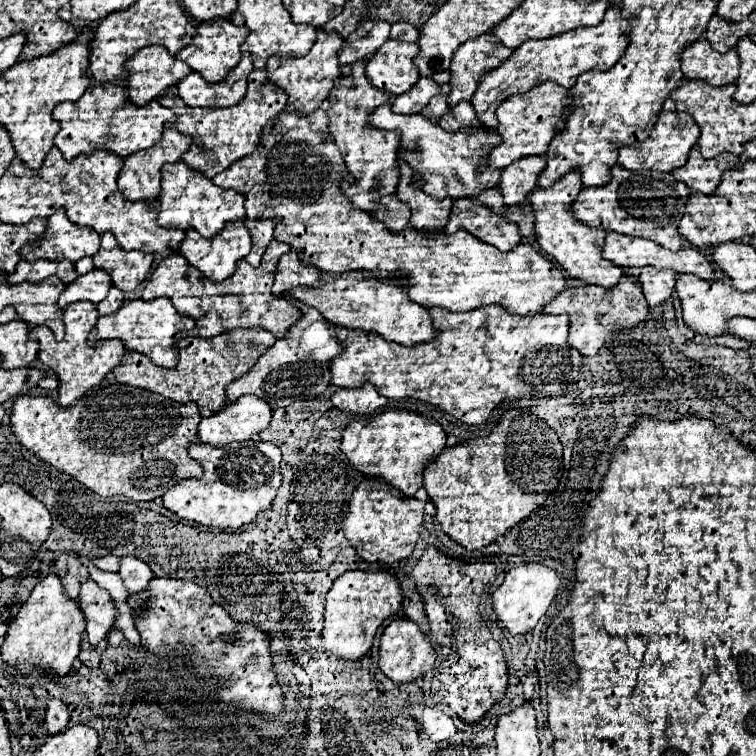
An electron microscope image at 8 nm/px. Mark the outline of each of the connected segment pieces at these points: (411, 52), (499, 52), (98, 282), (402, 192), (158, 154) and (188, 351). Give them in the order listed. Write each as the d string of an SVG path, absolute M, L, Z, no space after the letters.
M387 40L375 56L367 62L367 78L369 82L393 96L399 96L413 88L419 80L419 70L413 64L419 46L415 42Z
M481 34L463 42L451 58L451 94L447 96L449 106L457 106L463 100L471 100L481 76L505 62L515 48L503 46L495 36Z
M91 270L85 276L77 276L71 284L67 284L65 292L61 292L57 306L63 310L71 302L89 300L93 304L101 302L111 288L111 280L103 270Z
M399 164L399 184L396 194L406 202L411 210L411 224L417 230L441 232L451 214L453 200L437 200L422 190L424 181L413 180L413 170L409 164Z
M165 128L163 130L163 138L147 148L141 150L129 158L123 160L123 168L119 172L119 192L127 198L127 200L145 200L145 198L157 198L161 192L161 166L167 162L179 162L181 156L189 150L191 146L191 136L181 134L175 128Z
M235 328L231 332L225 332L215 338L183 338L179 342L179 360L175 368L159 368L151 360L147 360L145 354L139 352L127 352L123 356L121 364L113 368L115 380L119 384L131 384L137 388L145 388L151 392L157 392L169 400L175 400L179 404L195 402L199 408L209 408L211 412L217 412L225 406L225 388L235 378L249 372L259 356L273 344L273 334L261 328L255 330L243 330Z

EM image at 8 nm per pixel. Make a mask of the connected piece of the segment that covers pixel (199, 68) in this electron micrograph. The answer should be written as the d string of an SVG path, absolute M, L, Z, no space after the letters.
M213 20L199 24L191 44L187 48L181 48L175 58L187 62L195 72L199 72L207 82L221 82L241 60L241 44L245 42L245 36L249 36L249 30L245 26L235 26L229 20Z

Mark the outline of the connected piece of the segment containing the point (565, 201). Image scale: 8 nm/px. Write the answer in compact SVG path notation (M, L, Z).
M569 172L559 182L555 182L551 188L547 188L547 190L535 188L529 194L529 200L535 210L537 242L547 254L551 254L561 264L561 268L571 278L579 278L585 284L597 284L605 290L615 288L619 278L625 274L625 270L615 266L613 262L607 262L601 256L607 232L601 228L587 228L585 224L575 220L575 216L571 212L571 204L577 198L577 192L581 192L581 178L577 172Z

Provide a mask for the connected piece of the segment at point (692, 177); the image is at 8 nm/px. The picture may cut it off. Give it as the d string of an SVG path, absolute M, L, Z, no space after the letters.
M695 146L689 154L689 160L685 166L673 170L673 176L681 182L685 182L691 190L703 192L703 194L713 194L717 190L717 184L721 182L721 176L727 170L733 170L737 166L739 158L733 154L719 154L713 160L705 160Z

